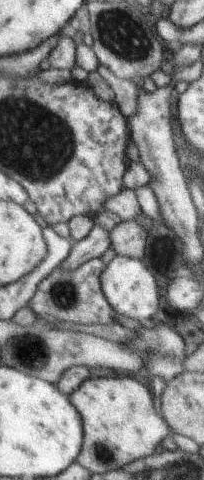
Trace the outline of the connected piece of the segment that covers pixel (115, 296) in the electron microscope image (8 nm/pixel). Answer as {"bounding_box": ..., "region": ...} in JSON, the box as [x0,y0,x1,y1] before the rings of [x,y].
{"bounding_box":[99,256,160,324],"region":[[[115,256],[112,261],[104,266],[104,271],[99,276],[102,293],[108,305],[120,313],[142,324],[149,324],[150,317],[156,315],[160,307],[160,294],[156,278],[140,259]]]}

